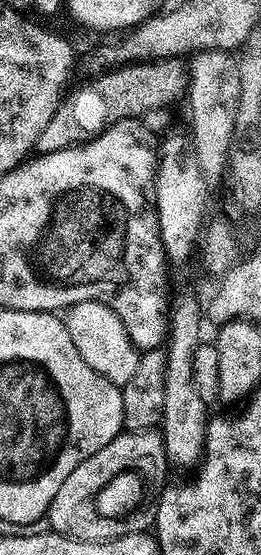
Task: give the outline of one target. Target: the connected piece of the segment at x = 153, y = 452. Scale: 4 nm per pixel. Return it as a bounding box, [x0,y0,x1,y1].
[46,431,164,539]

